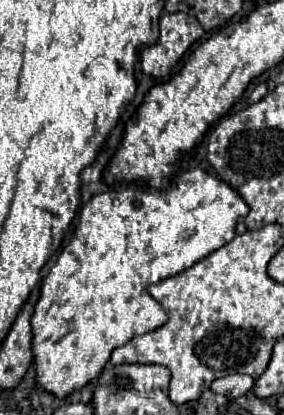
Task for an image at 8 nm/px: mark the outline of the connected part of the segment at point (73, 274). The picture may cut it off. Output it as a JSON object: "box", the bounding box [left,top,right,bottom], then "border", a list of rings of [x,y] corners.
{"box":[31,169,249,399],"border":[[[203,169],[175,175],[167,189],[151,189],[135,183],[119,191],[95,195],[81,209],[79,225],[43,279],[39,299],[33,307],[31,349],[37,387],[63,399],[93,381],[103,371],[103,365],[109,361],[115,347],[125,345],[135,335],[143,335],[165,325],[167,313],[157,301],[153,301],[147,287],[189,269],[199,259],[229,243],[235,237],[237,219],[247,215],[247,211],[249,207],[237,191],[233,191],[217,175],[205,175]]]}

